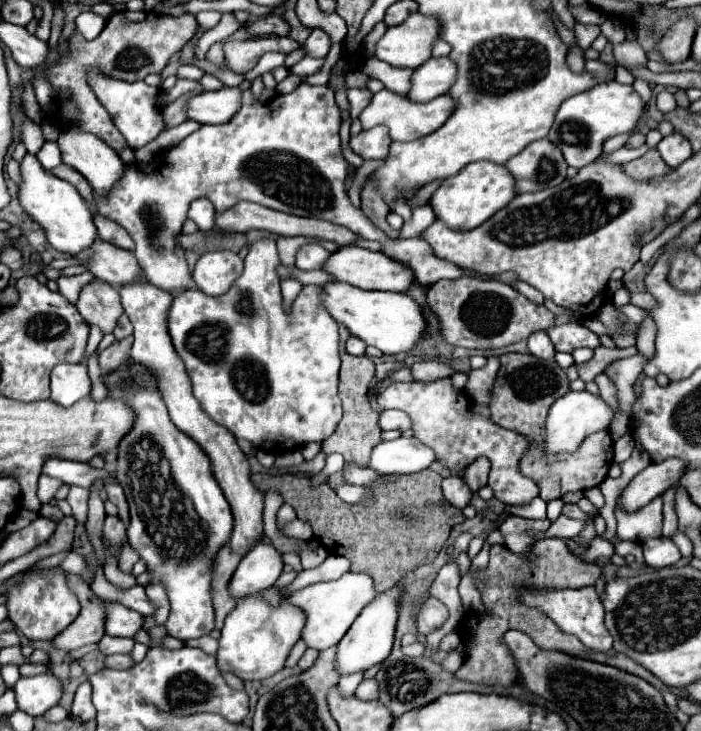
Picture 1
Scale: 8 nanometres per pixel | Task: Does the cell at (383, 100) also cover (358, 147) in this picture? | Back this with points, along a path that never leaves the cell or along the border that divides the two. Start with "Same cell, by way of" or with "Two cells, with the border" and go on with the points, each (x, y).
Two cells, with the border (363, 130), (371, 129), (372, 127), (376, 127), (376, 125), (387, 125), (390, 137), (392, 138), (393, 142)

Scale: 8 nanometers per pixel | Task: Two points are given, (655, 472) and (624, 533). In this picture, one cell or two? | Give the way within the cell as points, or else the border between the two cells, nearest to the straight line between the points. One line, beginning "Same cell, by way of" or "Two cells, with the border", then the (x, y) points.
Two cells, with the border (618, 505), (621, 505), (629, 512), (637, 511), (643, 506), (648, 505), (656, 497), (662, 496)

